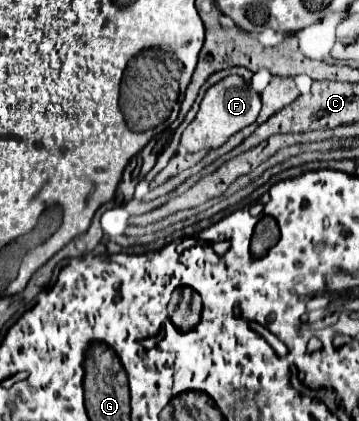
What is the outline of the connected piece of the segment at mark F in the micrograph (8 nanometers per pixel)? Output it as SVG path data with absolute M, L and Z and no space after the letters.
M230 75L230 77L222 79L220 83L212 85L206 91L206 95L204 95L204 99L200 103L198 115L194 117L194 121L182 133L180 145L188 153L196 153L196 151L202 151L202 149L206 149L206 151L216 149L216 147L224 145L234 133L238 133L240 129L254 123L258 113L260 113L260 107L262 107L260 95L254 93L242 77Z

